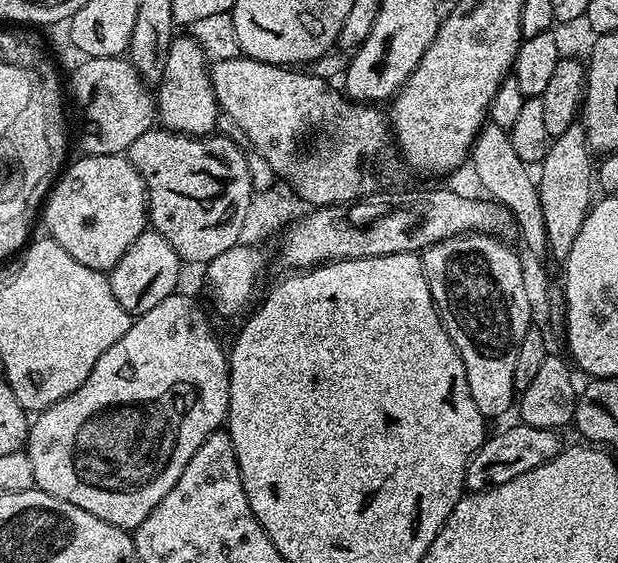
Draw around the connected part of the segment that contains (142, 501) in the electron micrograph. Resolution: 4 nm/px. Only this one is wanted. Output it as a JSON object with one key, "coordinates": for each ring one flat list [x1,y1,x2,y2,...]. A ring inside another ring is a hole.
{"coordinates":[[177,293,166,297,166,301,154,305,154,309,135,316,127,333,118,341,114,341,114,345,110,345,110,349,106,349,106,353,102,353,102,357,98,357,98,361,94,365,94,369,90,369,90,375,86,377,86,381,82,381,82,385,78,389,74,389,74,393,70,393,53,407,39,412,31,420,26,450,30,457,30,465,34,465,34,481,39,490,50,493,50,497,58,497,58,501,66,501,86,513,94,513,94,517,132,533,135,532,138,525,142,525,142,521,146,521,146,517,150,517,150,513,156,508,158,501,162,501,162,497,166,497,166,493,170,493,170,489,174,489,174,485,178,481,178,477,182,477,182,469,186,469,190,457,194,457,194,453,198,453,198,449,204,444,206,437,210,437,212,432,219,431,225,426,227,417,228,360,225,348,224,351,220,348,220,343,216,340,211,325,208,324,207,313,190,296]]}

